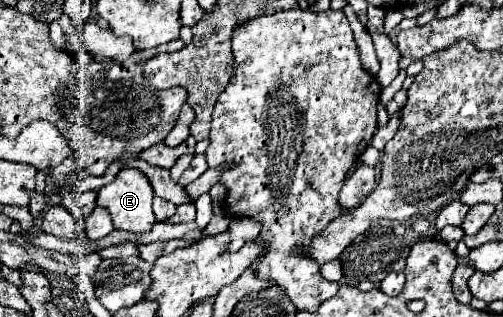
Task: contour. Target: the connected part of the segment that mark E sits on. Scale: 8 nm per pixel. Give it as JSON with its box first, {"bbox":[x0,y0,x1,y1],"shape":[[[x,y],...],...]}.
{"bbox":[97,169,155,233],"shape":[[[121,169],[113,183],[109,183],[109,185],[105,185],[105,187],[101,187],[97,191],[97,205],[111,213],[115,229],[143,233],[143,231],[149,231],[153,227],[153,223],[155,223],[155,215],[153,215],[153,209],[151,209],[153,197],[155,197],[153,187],[151,187],[151,183],[147,181],[147,177],[141,171]]]}

